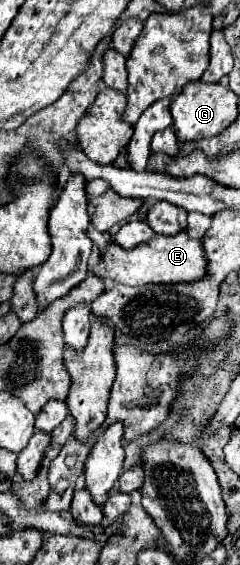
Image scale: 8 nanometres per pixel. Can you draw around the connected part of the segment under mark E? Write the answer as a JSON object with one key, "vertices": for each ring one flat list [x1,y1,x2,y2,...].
{"vertices":[[187,230,175,236,153,236,151,240,135,246,133,250,123,250,117,244,109,244,101,254,101,264,91,272,101,278,111,278,127,286,147,286,147,284,179,284,195,282,207,276,207,256,203,252,201,238,189,238]]}

